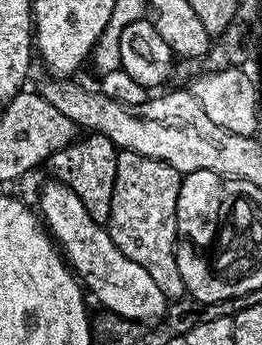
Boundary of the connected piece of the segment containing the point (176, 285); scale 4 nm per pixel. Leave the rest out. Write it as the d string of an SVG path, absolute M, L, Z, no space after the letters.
M119 152L108 222L109 235L112 243L116 243L132 263L140 263L140 267L156 279L156 287L160 287L168 299L187 296L186 284L184 279L180 279L174 258L174 242L178 236L176 207L182 179L183 174L177 173L168 163L144 155Z

